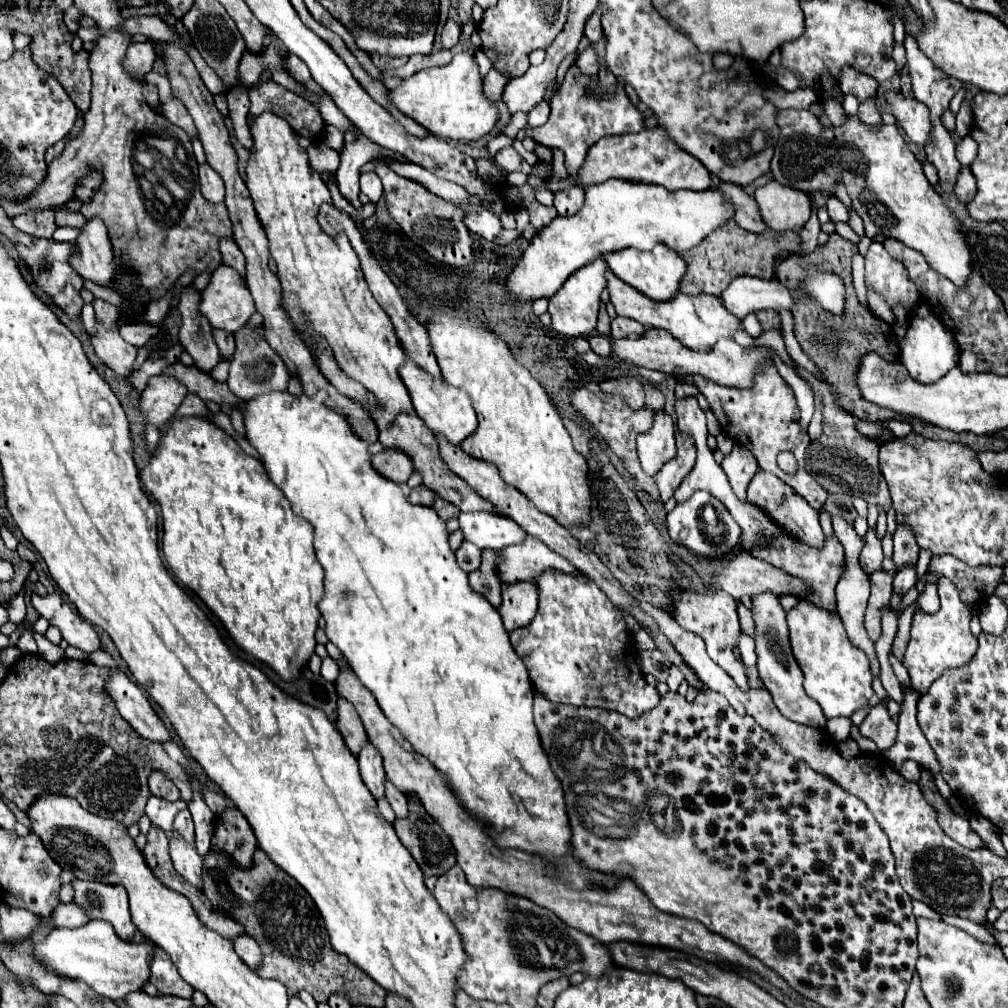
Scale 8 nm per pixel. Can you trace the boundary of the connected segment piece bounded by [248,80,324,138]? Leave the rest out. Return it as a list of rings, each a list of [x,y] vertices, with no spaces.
[[[274,80],[258,88],[250,88],[248,96],[250,96],[250,114],[258,116],[262,112],[274,112],[284,120],[288,120],[294,132],[304,138],[318,138],[324,128],[318,110],[308,100],[304,100],[292,90],[282,88]]]

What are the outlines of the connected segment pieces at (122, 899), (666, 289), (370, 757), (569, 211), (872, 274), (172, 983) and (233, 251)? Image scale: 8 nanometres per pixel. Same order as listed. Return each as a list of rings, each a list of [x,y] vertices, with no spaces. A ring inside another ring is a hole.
[[[74,880],[72,886],[74,886],[74,902],[82,906],[92,920],[110,922],[122,940],[134,942],[148,940],[130,920],[128,896],[122,886],[110,886],[86,880]]]
[[[658,244],[654,246],[654,250],[650,252],[640,252],[634,248],[626,248],[620,252],[612,252],[606,254],[604,260],[608,262],[608,268],[626,284],[630,284],[632,288],[636,288],[638,292],[642,292],[644,296],[656,300],[656,302],[666,302],[672,300],[678,290],[680,290],[680,280],[686,274],[686,262],[680,258],[680,254],[668,250],[666,246]]]
[[[366,744],[358,756],[358,764],[360,764],[360,774],[364,784],[368,786],[368,790],[372,792],[372,796],[376,800],[380,800],[384,796],[384,784],[386,784],[386,774],[382,768],[382,758],[378,754],[378,750],[372,744]]]
[[[568,188],[554,192],[554,208],[560,216],[572,216],[576,214],[584,204],[584,188]]]
[[[872,242],[872,246],[868,248],[866,254],[866,286],[874,288],[878,294],[882,294],[886,298],[886,302],[890,306],[894,306],[896,302],[904,304],[908,310],[914,310],[920,294],[916,290],[916,286],[908,280],[908,272],[904,268],[904,264],[900,264],[898,260],[894,260],[880,242]]]
[[[155,946],[154,958],[152,959],[150,982],[162,994],[170,994],[170,996],[192,998],[192,992],[194,992],[194,988],[182,980],[182,976],[178,974],[176,966],[170,960],[170,956],[164,954],[164,950],[160,950],[157,946]]]
[[[223,238],[219,243],[222,250],[222,260],[224,264],[230,264],[232,268],[236,268],[236,272],[240,272],[240,278],[246,280],[244,276],[244,256],[240,252],[233,238]]]

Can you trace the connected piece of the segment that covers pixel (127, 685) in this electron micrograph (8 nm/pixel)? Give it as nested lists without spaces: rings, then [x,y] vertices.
[[[110,670],[112,678],[108,680],[108,690],[112,698],[116,700],[116,708],[120,716],[136,730],[140,736],[148,740],[156,740],[160,744],[170,742],[172,736],[166,730],[164,722],[158,718],[142,690],[122,672],[122,670]]]

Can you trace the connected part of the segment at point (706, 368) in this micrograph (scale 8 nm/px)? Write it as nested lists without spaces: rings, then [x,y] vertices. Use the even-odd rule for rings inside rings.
[[[658,328],[646,330],[638,340],[612,340],[610,344],[612,344],[610,356],[614,360],[618,360],[620,364],[660,370],[660,372],[668,372],[668,374],[700,374],[704,378],[714,380],[716,384],[738,386],[738,388],[750,386],[754,368],[762,362],[772,360],[770,352],[766,352],[766,350],[746,352],[734,340],[718,340],[708,350],[690,350],[682,342],[678,342],[674,336],[668,336],[668,332],[658,330]]]

